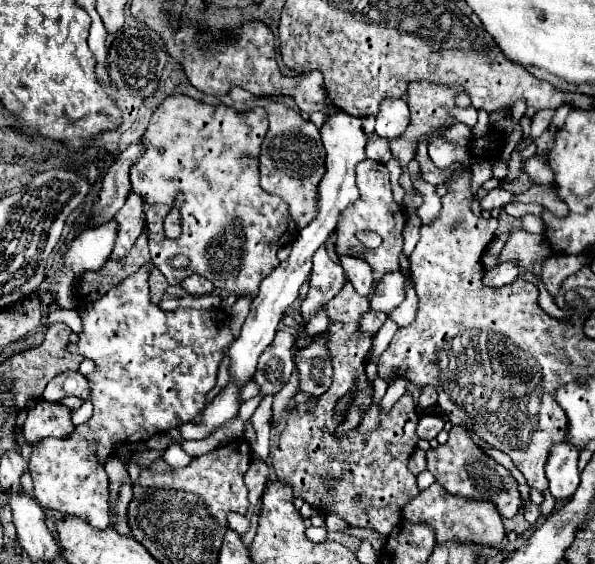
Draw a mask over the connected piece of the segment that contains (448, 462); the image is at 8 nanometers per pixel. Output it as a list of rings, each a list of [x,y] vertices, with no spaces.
[[[452,426],[448,442],[434,450],[428,450],[426,458],[428,458],[428,470],[432,472],[436,482],[440,482],[450,494],[474,500],[492,500],[498,512],[506,518],[518,512],[522,498],[514,476],[510,474],[510,470],[506,470],[504,466],[500,466],[496,460],[492,460],[482,452],[478,444],[466,434],[464,426]]]

